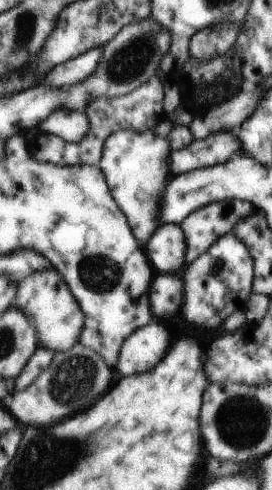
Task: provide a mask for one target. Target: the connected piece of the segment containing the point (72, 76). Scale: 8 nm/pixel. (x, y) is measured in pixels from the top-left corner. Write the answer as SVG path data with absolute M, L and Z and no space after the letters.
M102 48L91 49L73 60L54 67L43 79L43 85L60 88L85 81L97 69L101 61Z

